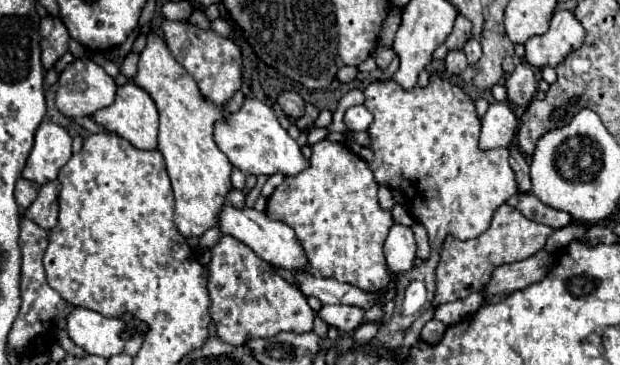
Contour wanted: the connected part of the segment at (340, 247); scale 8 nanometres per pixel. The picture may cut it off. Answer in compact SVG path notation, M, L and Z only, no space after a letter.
M323 139L321 143L313 145L313 155L309 163L309 169L301 171L297 177L285 179L273 191L265 211L267 217L283 221L295 231L299 243L305 247L309 257L307 271L315 277L331 277L341 283L357 285L363 291L385 289L389 285L389 271L383 257L383 243L389 233L389 227L393 225L393 219L389 211L383 211L379 207L373 171L359 155L347 149L345 143L333 143L329 139Z

